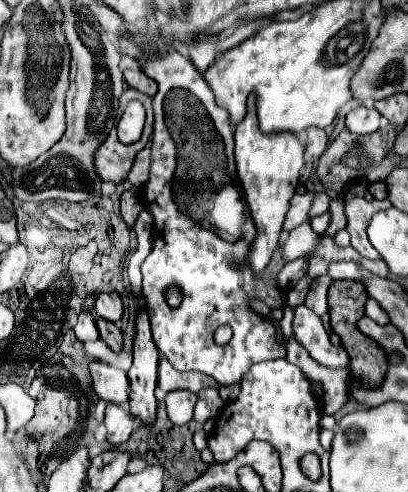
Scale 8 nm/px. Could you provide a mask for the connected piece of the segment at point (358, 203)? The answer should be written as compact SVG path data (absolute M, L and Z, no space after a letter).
M354 197L346 201L346 215L348 215L348 233L352 237L352 247L368 259L380 259L378 251L372 247L372 243L368 241L366 235L366 227L370 225L370 219L374 217L374 213L384 211L386 207L390 207L392 203L388 199L384 201L366 201L362 197Z

